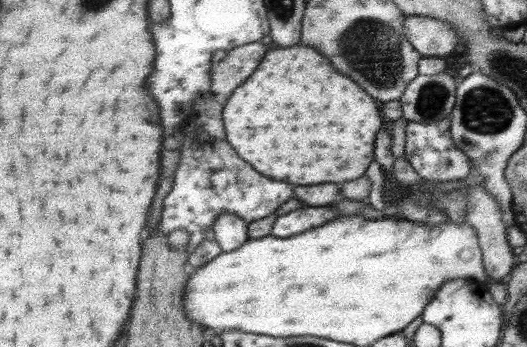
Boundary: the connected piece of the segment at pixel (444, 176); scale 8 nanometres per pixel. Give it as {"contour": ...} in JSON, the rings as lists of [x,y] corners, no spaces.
{"contour":[[[451,117],[436,123],[425,124],[417,121],[409,121],[407,124],[405,157],[413,164],[417,172],[428,181],[449,182],[449,180],[465,180],[473,172],[473,162],[455,144],[451,127]]]}

